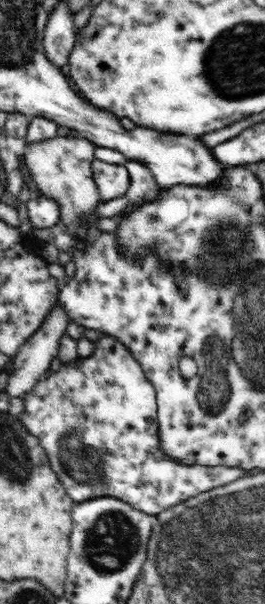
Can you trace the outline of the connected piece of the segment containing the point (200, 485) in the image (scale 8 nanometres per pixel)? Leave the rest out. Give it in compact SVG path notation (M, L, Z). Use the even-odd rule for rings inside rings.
M101 334L100 339L94 342L94 351L84 360L83 368L61 366L58 372L49 373L38 381L23 398L24 411L19 419L37 437L51 460L51 468L73 502L112 496L130 504L135 510L157 516L183 500L235 482L247 474L243 469L225 466L184 466L167 455L159 443L156 390L132 352L120 340L107 334Z

